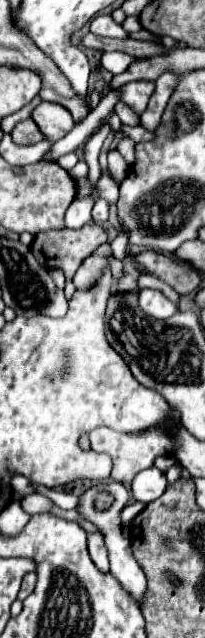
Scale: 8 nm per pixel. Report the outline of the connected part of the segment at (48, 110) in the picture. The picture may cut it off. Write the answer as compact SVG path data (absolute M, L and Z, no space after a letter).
M42 101L32 111L32 119L36 121L44 137L50 141L62 139L74 127L74 119L68 113L68 109L64 109L64 105L56 105L50 101Z

